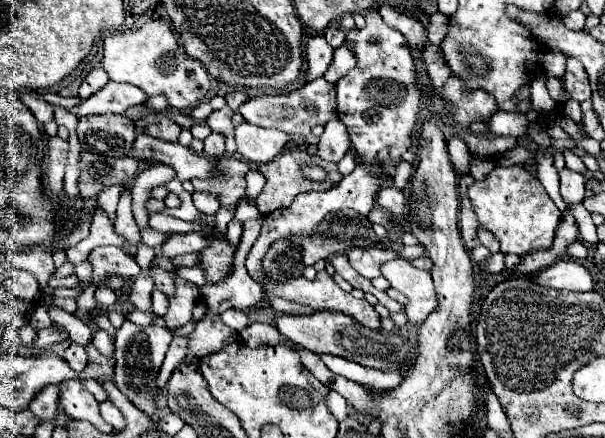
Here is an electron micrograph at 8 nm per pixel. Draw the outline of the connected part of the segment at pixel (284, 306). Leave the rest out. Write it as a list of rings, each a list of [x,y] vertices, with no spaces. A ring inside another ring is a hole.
[[[272,299],[270,301],[272,309],[278,311],[278,313],[302,313],[302,315],[310,315],[312,309],[310,307],[304,307],[304,305],[298,305],[298,303],[292,303],[292,301],[286,301],[286,299]]]

